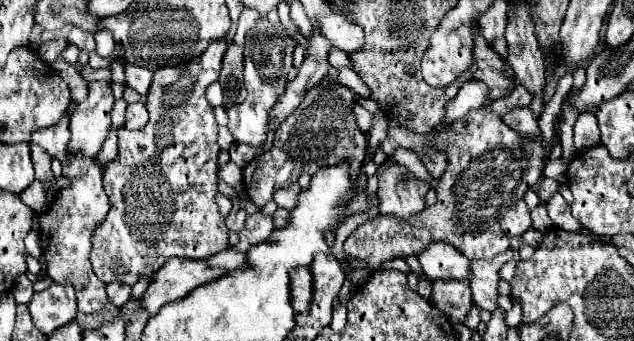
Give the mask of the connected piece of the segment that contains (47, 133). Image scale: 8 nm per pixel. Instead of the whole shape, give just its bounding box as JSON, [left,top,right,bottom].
[32,102,110,314]

